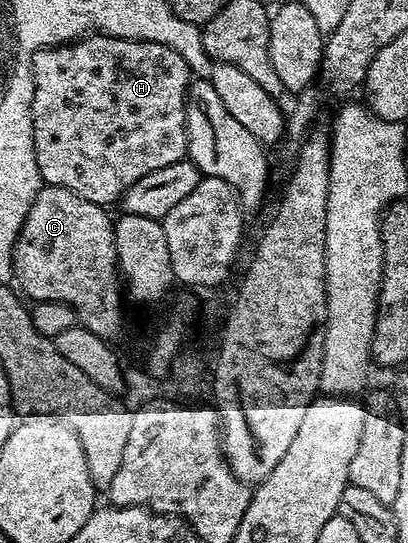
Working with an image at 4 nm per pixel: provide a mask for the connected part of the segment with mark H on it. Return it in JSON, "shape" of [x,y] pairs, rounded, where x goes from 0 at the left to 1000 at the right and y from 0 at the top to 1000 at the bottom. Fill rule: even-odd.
{"shape":[[[218,61],[179,77],[152,79],[145,87],[105,87],[78,99],[78,147],[83,149],[83,179],[78,180],[78,243],[83,245],[83,289],[93,297],[100,331],[120,344],[159,344],[191,363],[223,374],[267,378],[301,368],[306,355],[358,319],[377,319],[377,311],[407,311],[407,304],[426,304],[426,297],[453,291],[461,274],[456,252],[456,179],[466,133],[456,112],[395,79],[360,79],[346,72],[292,72],[277,64]]]}

